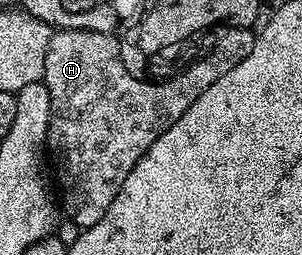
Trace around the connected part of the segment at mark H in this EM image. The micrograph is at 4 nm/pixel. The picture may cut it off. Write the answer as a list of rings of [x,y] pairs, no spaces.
[[[79,25],[72,26],[70,29],[59,29],[52,34],[49,41],[49,53],[45,53],[45,69],[41,80],[49,89],[49,101],[51,102],[47,150],[54,166],[55,163],[59,166],[59,183],[57,179],[57,187],[58,190],[59,187],[63,190],[63,199],[61,195],[62,210],[65,212],[66,218],[75,222],[79,228],[97,225],[97,221],[101,221],[101,217],[105,217],[105,213],[109,210],[109,205],[113,205],[113,197],[117,197],[121,185],[125,185],[125,177],[129,177],[133,165],[137,165],[137,161],[141,161],[141,157],[151,148],[153,141],[157,141],[157,137],[161,137],[161,133],[165,133],[165,129],[169,129],[169,125],[176,123],[181,117],[181,113],[185,113],[185,109],[189,109],[189,105],[193,105],[193,101],[197,101],[197,97],[201,97],[201,93],[205,93],[205,89],[209,89],[209,85],[213,85],[213,81],[217,81],[217,77],[225,77],[225,73],[229,73],[229,69],[233,69],[233,65],[241,65],[241,61],[245,61],[245,57],[249,57],[249,53],[255,44],[256,36],[256,32],[251,27],[224,26],[220,31],[223,32],[220,33],[219,40],[212,45],[211,52],[204,59],[197,60],[192,67],[185,68],[180,75],[175,75],[172,79],[165,80],[164,83],[146,83],[148,81],[146,78],[131,75],[129,69],[125,69],[125,65],[121,65],[119,40],[114,34],[106,35],[96,31],[88,31]]]

